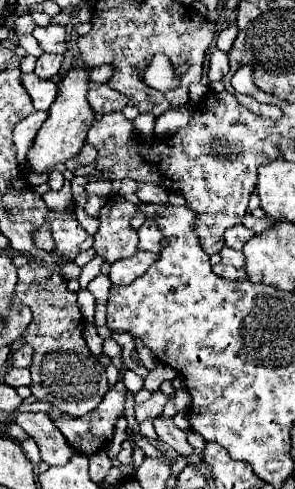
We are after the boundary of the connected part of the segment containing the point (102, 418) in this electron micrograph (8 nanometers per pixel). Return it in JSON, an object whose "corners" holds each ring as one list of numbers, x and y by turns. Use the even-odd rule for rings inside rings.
{"corners":[[117,381,113,389,105,395,105,399,99,403,97,409,83,417,69,417,65,413,53,413,51,419,55,427,63,433,67,443,85,455,95,453,97,449,103,449,113,439,113,425,117,423,119,415,125,411,125,385]]}

